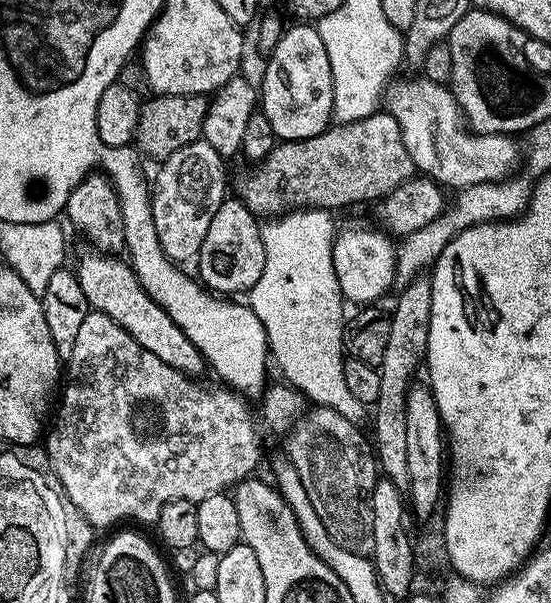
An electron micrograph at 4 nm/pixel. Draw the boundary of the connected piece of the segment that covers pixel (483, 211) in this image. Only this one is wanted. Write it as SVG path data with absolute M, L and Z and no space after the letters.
M519 177L499 180L497 183L462 188L456 195L455 207L444 211L437 221L430 222L423 229L402 238L396 250L395 273L400 280L410 281L439 258L445 245L455 234L475 223L504 222L521 215L530 202L530 188L525 187Z

